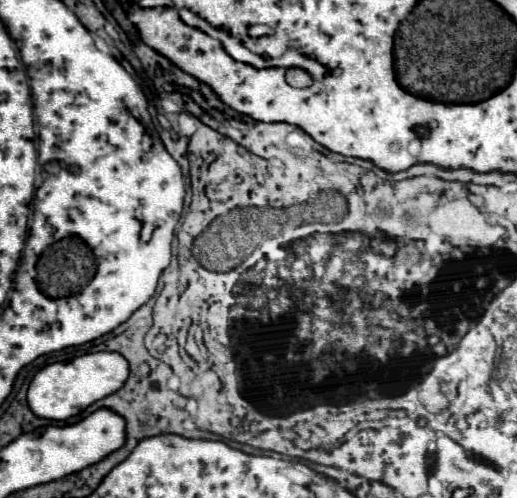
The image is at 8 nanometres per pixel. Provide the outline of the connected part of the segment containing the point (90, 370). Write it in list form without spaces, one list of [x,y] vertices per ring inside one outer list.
[[[87,353],[81,357],[75,357],[69,363],[53,363],[41,369],[27,391],[27,405],[33,411],[33,415],[49,421],[65,421],[73,415],[79,415],[95,401],[115,393],[123,383],[127,381],[129,367],[127,359],[119,353]]]

